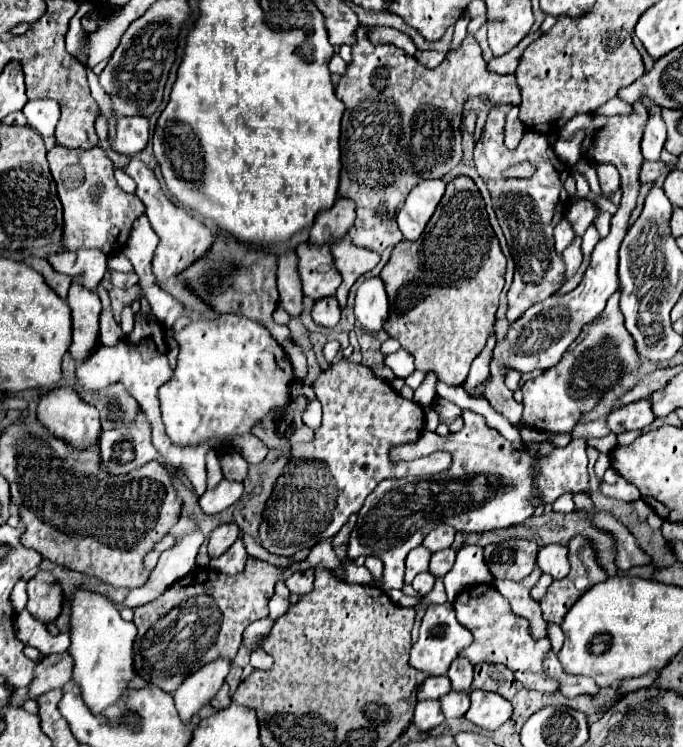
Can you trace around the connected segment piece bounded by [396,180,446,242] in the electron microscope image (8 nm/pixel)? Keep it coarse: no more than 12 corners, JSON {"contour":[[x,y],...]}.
{"contour":[[420,182],[398,212],[398,228],[416,240],[446,184]]}

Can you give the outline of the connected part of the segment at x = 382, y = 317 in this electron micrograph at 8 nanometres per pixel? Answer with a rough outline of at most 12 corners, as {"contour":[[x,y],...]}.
{"contour":[[382,278],[356,292],[354,316],[368,332],[382,330],[388,296]]}

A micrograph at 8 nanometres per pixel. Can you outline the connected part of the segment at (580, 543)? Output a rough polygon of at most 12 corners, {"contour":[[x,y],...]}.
{"contour":[[570,542],[570,574],[540,600],[546,622],[562,624],[570,606],[608,578],[590,544]]}

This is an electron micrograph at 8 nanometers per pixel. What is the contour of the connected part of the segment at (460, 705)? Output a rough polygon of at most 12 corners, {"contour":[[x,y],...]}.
{"contour":[[468,692],[440,698],[446,718],[460,718],[470,708]]}

